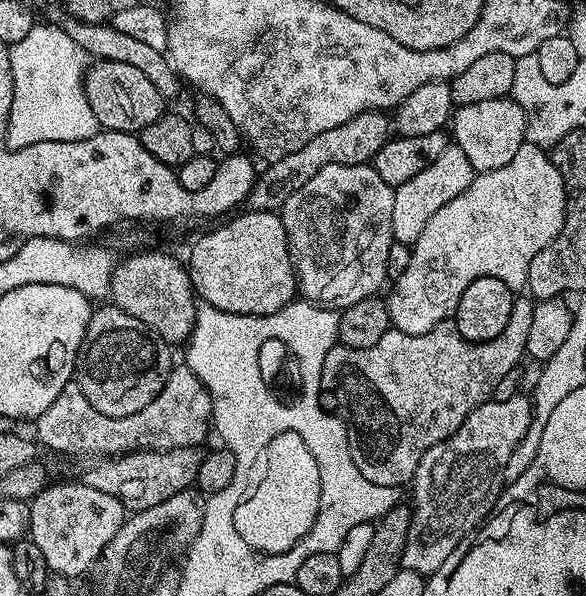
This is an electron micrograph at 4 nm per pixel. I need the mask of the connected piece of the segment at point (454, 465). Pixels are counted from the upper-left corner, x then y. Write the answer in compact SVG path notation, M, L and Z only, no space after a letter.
M517 394L504 400L492 398L477 406L454 434L437 442L437 446L423 455L409 485L411 525L401 557L406 571L430 577L460 551L459 543L496 511L505 487L509 457L517 450L521 438L525 438L532 415L530 395Z

